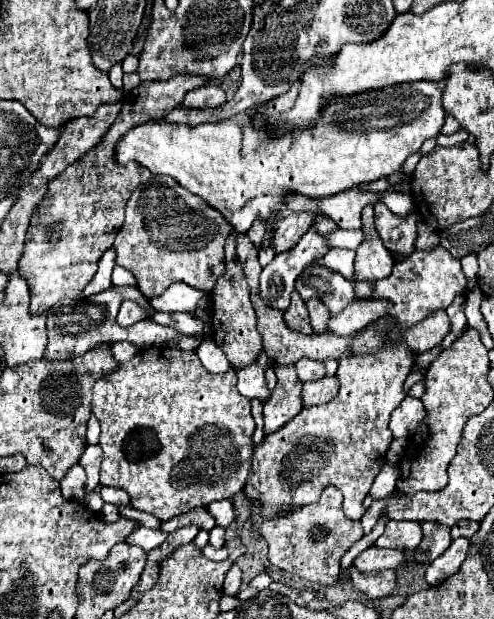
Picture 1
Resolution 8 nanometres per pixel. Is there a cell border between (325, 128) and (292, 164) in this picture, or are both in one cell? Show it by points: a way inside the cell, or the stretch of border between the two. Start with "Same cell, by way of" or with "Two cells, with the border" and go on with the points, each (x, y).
Same cell, by way of (313, 143)

